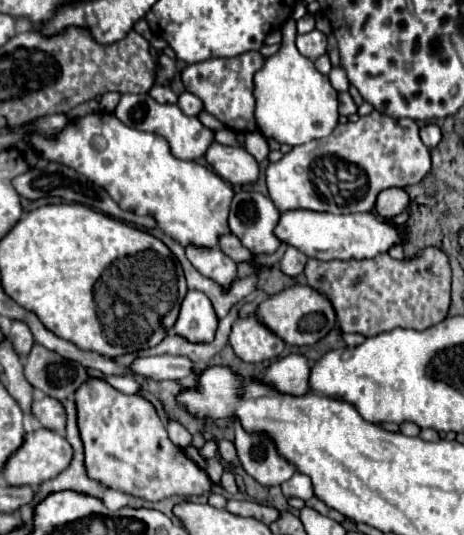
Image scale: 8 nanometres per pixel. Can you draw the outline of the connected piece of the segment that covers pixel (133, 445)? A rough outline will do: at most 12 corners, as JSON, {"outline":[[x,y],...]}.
{"outline":[[93,378],[75,392],[87,474],[157,502],[213,482],[155,406]]}

